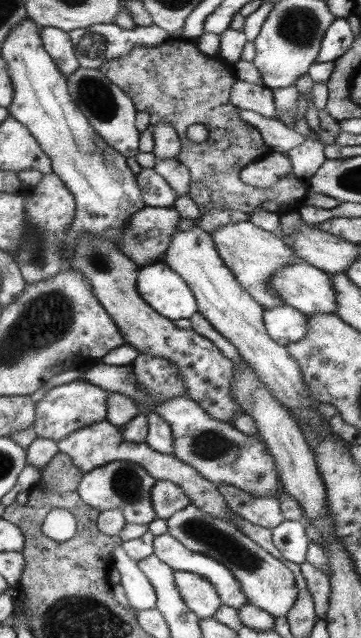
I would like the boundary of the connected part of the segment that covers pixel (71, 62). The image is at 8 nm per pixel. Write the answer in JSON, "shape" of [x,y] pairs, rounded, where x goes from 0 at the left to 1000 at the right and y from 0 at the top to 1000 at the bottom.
{"shape":[[[116,42],[111,44],[108,56],[125,82],[130,82],[158,110],[177,121],[191,119],[197,113],[208,113],[222,107],[183,50],[147,42]]]}

